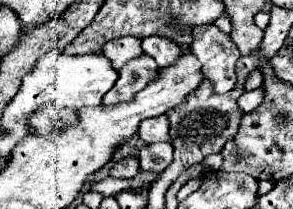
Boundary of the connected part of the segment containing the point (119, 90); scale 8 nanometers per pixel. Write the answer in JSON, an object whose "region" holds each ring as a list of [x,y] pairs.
{"region":[[[141,53],[137,59],[131,59],[125,63],[125,67],[121,67],[115,87],[103,97],[103,105],[115,105],[133,99],[137,91],[141,91],[151,79],[157,77],[157,69],[157,63],[145,53]]]}

